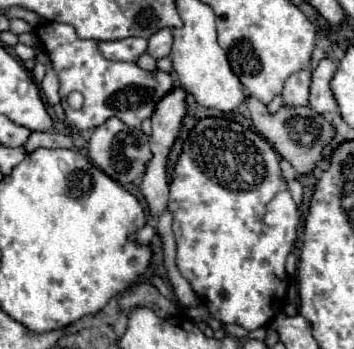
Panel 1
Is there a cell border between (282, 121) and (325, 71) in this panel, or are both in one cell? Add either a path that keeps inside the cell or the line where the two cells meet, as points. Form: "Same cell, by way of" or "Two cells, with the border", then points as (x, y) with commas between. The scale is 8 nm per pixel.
Two cells, with the border (309, 106), (312, 107), (314, 111), (321, 113), (325, 117), (328, 117)

